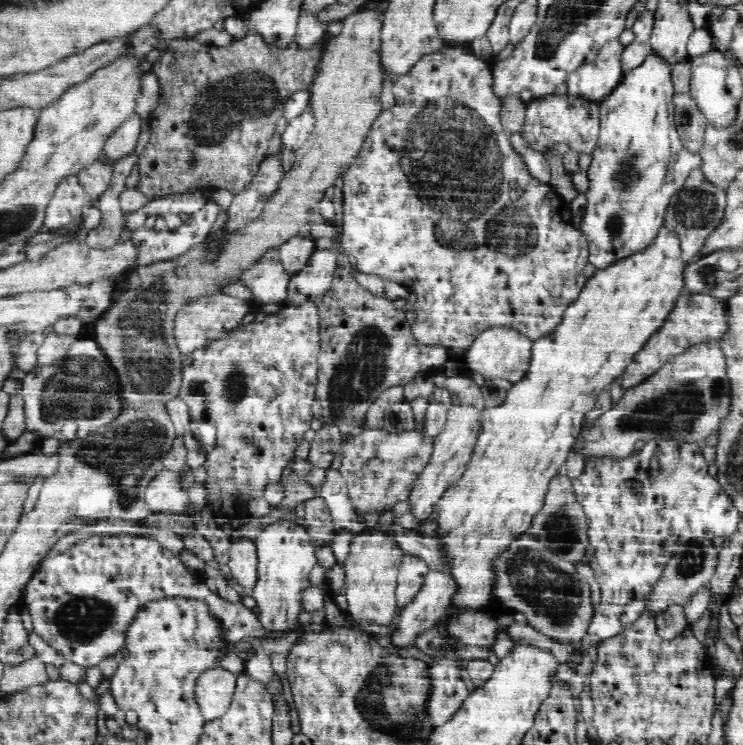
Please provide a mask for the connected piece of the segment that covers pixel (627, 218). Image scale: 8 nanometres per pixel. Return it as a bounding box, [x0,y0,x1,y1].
[580,47,703,267]

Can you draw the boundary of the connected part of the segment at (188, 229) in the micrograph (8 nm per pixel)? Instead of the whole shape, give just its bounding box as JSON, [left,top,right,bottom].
[132,198,220,265]

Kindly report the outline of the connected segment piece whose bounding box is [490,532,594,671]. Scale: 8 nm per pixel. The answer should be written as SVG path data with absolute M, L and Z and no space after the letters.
M522 532L519 536L514 537L514 540L506 546L506 550L490 558L490 571L492 571L492 594L496 606L508 613L522 613L528 625L562 646L570 648L572 654L566 656L566 666L576 671L584 660L582 639L588 636L588 630L594 618L594 610L588 581L578 574L574 563L571 560L560 558L560 555L543 545L541 541L534 539L528 532Z

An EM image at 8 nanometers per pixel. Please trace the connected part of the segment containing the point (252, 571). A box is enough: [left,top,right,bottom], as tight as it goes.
[229,538,259,588]

